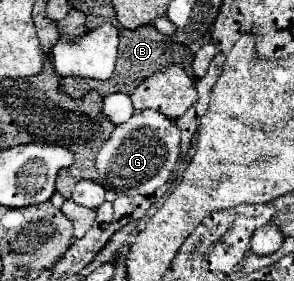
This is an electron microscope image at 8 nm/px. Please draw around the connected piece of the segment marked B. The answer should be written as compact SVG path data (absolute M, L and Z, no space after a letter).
M154 25L148 27L138 27L136 31L118 27L120 33L120 47L118 47L118 61L116 61L116 69L114 75L106 81L90 81L90 79L72 79L64 77L60 82L60 89L69 97L74 99L82 98L90 89L98 91L102 97L112 95L112 93L132 93L134 87L138 87L150 73L158 71L160 67L168 65L168 63L180 63L186 67L188 75L192 75L192 61L194 61L194 53L180 45L180 43L172 43L172 39L164 37Z

